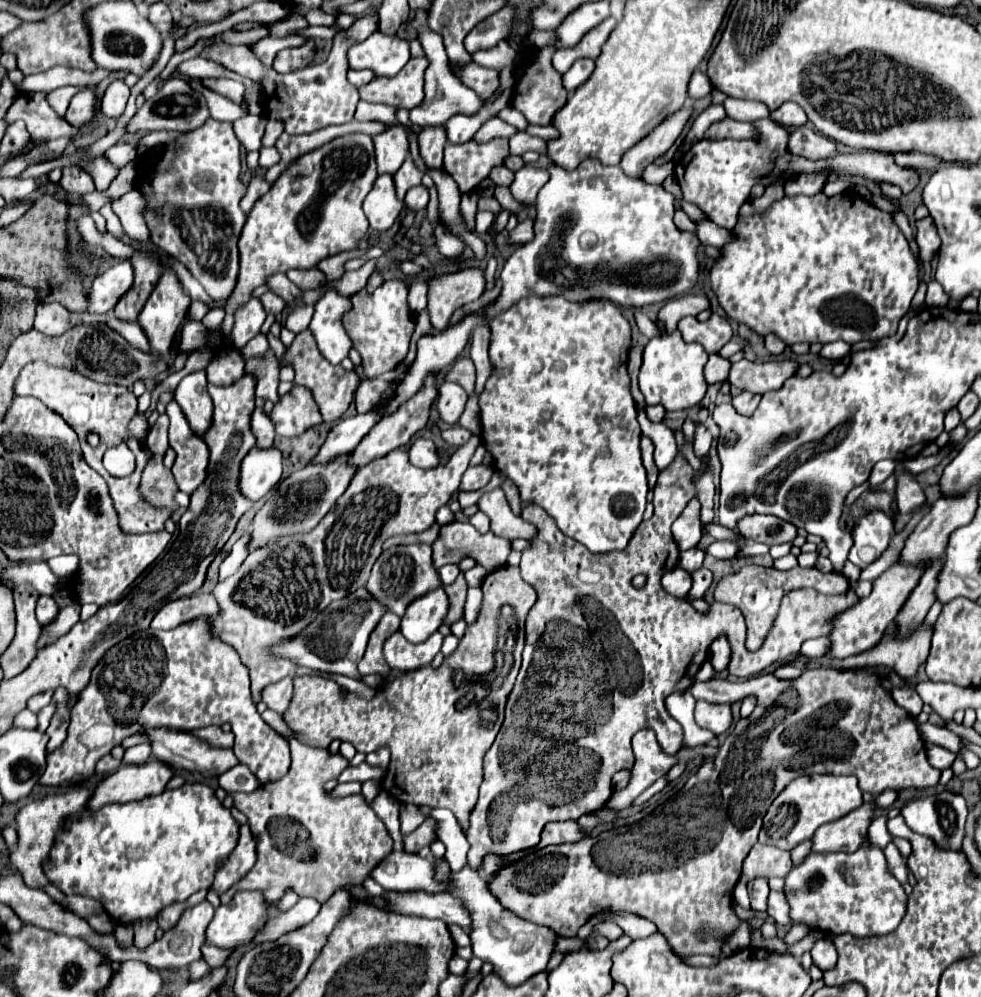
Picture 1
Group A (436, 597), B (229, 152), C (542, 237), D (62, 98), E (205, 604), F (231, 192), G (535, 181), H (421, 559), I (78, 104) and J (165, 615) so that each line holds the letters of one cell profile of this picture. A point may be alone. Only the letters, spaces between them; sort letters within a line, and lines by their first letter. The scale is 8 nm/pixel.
A
B F
C
D
E J
G
H
I

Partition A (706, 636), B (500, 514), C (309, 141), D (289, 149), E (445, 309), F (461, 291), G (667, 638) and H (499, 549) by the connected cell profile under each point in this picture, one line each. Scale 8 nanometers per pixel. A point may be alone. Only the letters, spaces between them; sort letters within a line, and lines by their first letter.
A G
B
C D
E F
H

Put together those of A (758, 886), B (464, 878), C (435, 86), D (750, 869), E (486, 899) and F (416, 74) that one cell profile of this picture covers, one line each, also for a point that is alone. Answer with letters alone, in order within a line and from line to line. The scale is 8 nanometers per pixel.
A
B E
C
D
F

